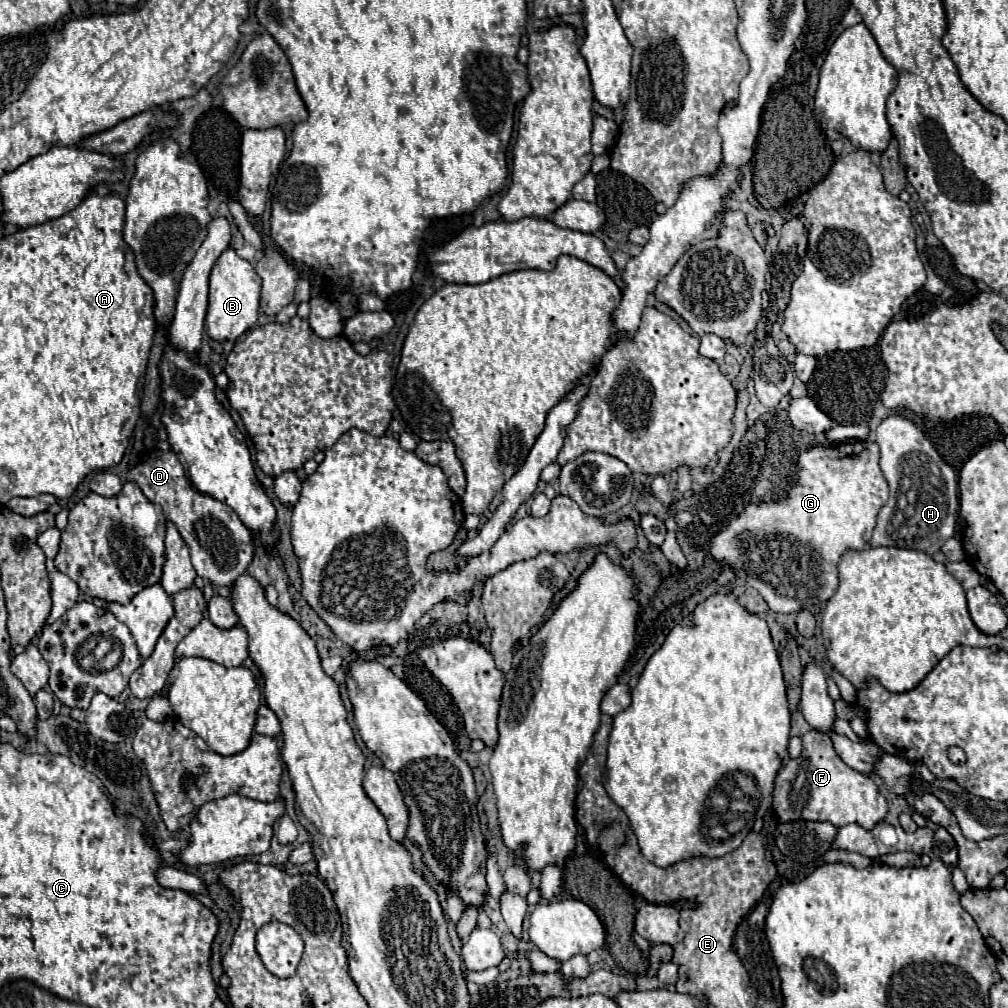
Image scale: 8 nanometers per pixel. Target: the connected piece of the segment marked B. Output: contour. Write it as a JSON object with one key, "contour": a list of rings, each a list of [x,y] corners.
{"contour":[[[227,248],[215,262],[211,270],[211,284],[209,284],[209,308],[205,316],[205,330],[207,334],[217,340],[237,340],[245,334],[259,318],[259,292],[261,292],[261,278],[257,276],[253,264],[241,258],[233,248]]]}

